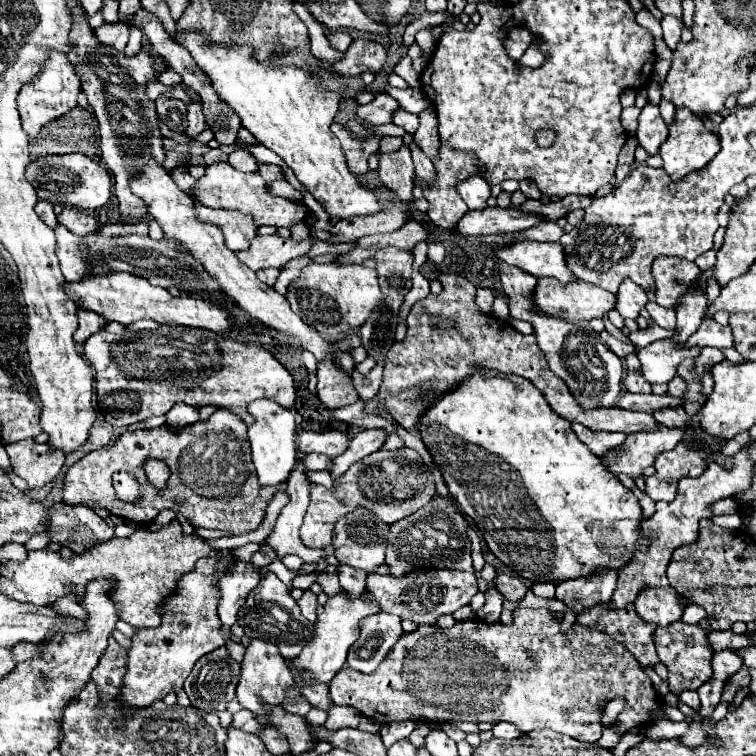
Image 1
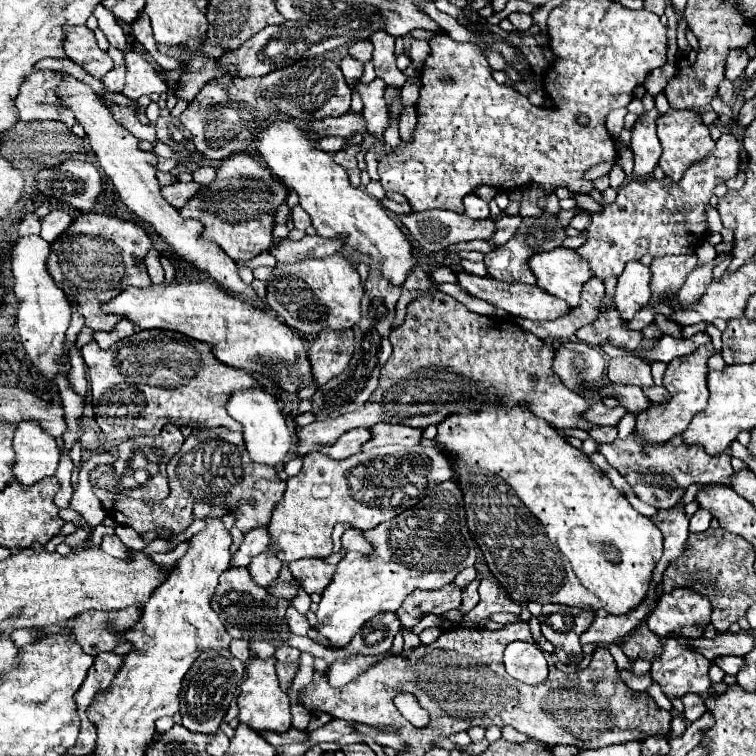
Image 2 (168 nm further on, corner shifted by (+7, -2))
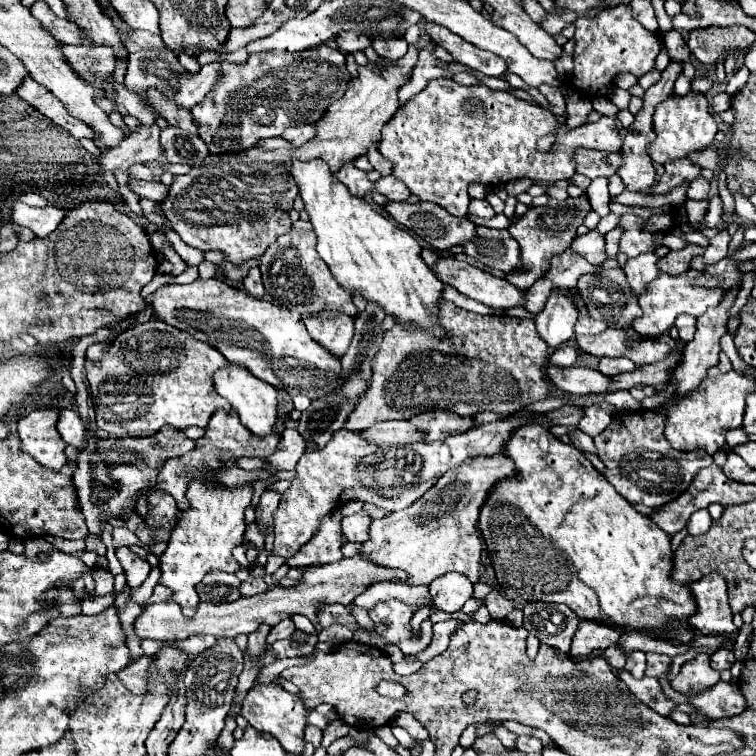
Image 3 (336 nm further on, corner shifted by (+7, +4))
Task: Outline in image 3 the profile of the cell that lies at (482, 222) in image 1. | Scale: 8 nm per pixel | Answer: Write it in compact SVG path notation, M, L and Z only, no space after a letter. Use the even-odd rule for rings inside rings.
M387 202L385 212L397 220L399 224L403 224L405 228L413 230L419 238L423 238L433 250L449 250L451 246L459 246L465 244L467 240L471 240L475 236L475 224L467 218L457 218L451 216L449 212L445 212L441 206L435 206L431 202L417 202L417 204L409 204L409 202Z

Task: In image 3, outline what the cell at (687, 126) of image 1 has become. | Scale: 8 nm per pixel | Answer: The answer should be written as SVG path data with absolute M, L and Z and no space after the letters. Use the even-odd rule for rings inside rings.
M689 92L685 96L669 96L663 100L653 114L653 130L657 138L649 144L649 156L653 162L665 164L685 158L691 152L711 146L717 134L717 122L709 112L709 102L701 92Z

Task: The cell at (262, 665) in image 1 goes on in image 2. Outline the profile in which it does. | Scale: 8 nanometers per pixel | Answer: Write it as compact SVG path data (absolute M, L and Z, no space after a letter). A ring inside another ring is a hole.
M251 656L247 666L247 678L243 680L237 696L237 708L239 708L239 720L247 726L253 726L255 730L275 730L283 732L291 728L291 712L289 712L289 698L279 686L279 678L275 672L275 656L261 658Z

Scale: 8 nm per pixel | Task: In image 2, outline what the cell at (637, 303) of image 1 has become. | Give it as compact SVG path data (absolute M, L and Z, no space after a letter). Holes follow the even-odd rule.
M629 262L617 280L615 306L623 320L631 320L637 310L649 302L649 268L641 262Z

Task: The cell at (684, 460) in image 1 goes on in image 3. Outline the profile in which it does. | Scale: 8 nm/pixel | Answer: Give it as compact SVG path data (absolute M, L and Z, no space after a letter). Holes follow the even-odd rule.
M641 410L631 414L617 414L613 422L593 438L597 456L605 464L605 480L611 482L617 492L631 504L643 504L659 508L687 490L697 470L713 464L713 458L703 450L679 452L663 436L665 416L659 410Z

